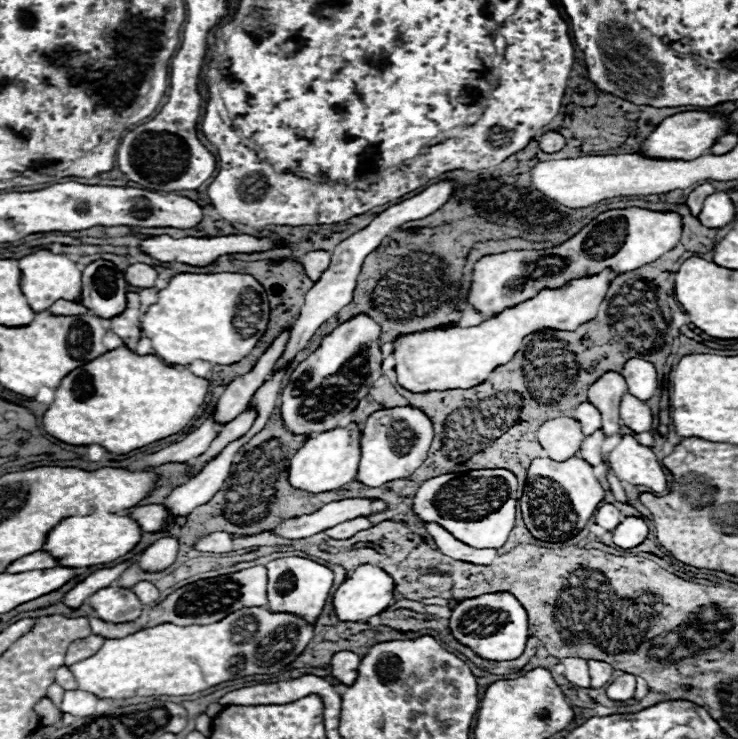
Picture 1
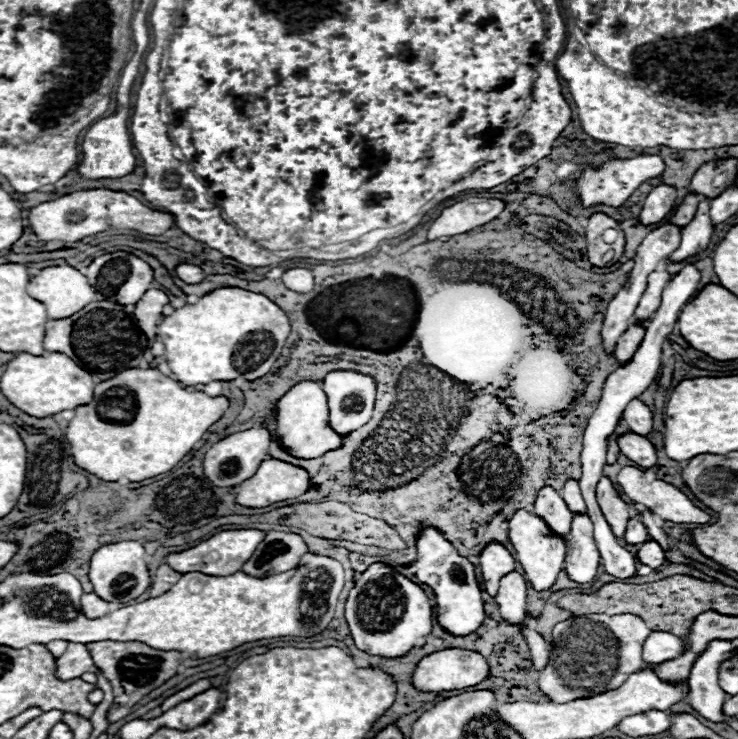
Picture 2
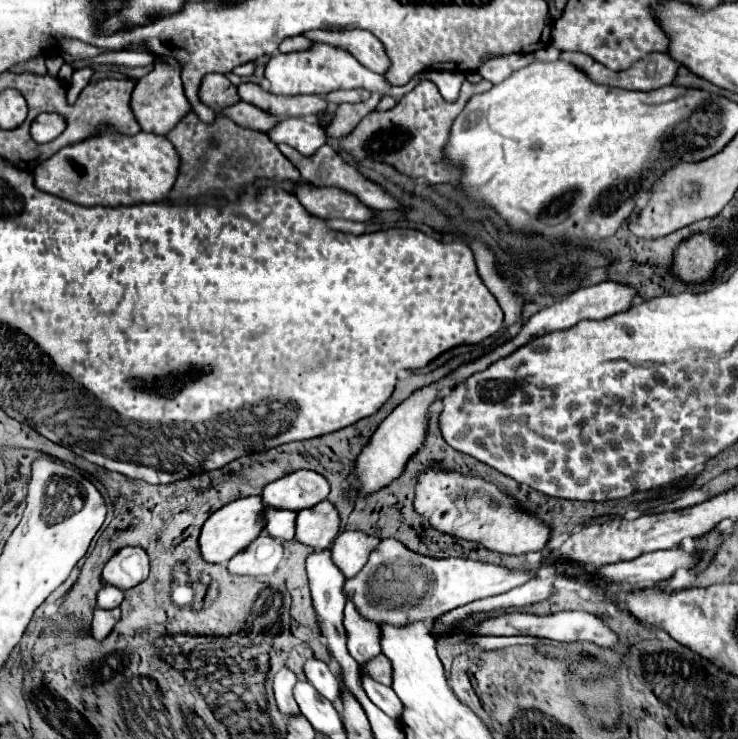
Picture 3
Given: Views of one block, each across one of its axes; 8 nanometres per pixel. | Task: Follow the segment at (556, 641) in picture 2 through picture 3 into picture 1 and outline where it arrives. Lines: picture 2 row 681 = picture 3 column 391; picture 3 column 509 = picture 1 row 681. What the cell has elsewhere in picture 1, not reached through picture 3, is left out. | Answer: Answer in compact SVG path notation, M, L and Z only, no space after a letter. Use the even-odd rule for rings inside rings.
M564 658L564 676L578 688L590 688L590 674L588 664L582 658Z

